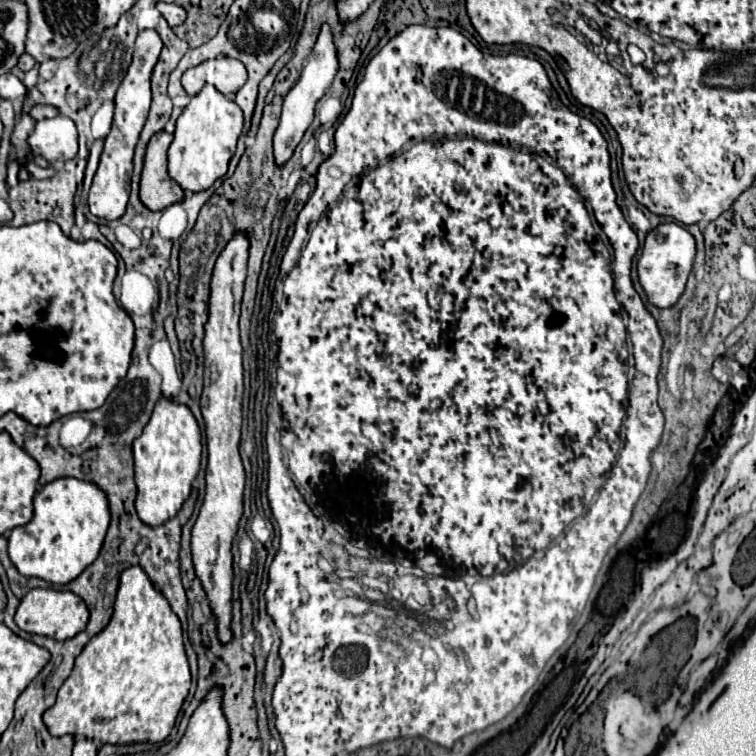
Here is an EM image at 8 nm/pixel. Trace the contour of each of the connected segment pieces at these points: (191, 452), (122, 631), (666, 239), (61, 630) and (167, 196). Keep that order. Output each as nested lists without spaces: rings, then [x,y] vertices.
[[[160,397],[154,413],[144,427],[144,433],[134,441],[134,465],[136,465],[136,511],[138,517],[146,525],[162,525],[172,519],[186,497],[190,495],[192,481],[200,469],[200,453],[202,453],[202,435],[196,417],[188,409],[174,399]]]
[[[128,567],[120,573],[120,583],[114,601],[114,613],[108,625],[94,635],[84,651],[76,657],[76,665],[70,677],[58,691],[54,707],[44,713],[44,723],[54,737],[62,735],[84,735],[112,745],[128,743],[160,743],[164,741],[182,709],[182,703],[190,689],[190,669],[182,643],[182,625],[178,615],[170,609],[170,603],[160,591],[154,589],[152,581],[142,567]]]
[[[660,223],[656,229],[648,233],[642,255],[638,259],[638,277],[650,303],[666,309],[678,301],[678,297],[684,293],[686,279],[694,265],[694,257],[696,257],[696,241],[682,225]]]
[[[32,589],[22,597],[18,611],[14,615],[14,621],[26,633],[46,635],[56,641],[64,641],[64,639],[70,639],[70,637],[78,635],[80,631],[84,631],[84,627],[88,623],[88,609],[86,609],[86,603],[70,591]]]
[[[160,131],[152,135],[144,155],[144,169],[140,179],[140,201],[150,211],[162,211],[172,203],[180,203],[184,199],[184,191],[178,183],[168,177],[166,171],[166,151],[172,143],[172,135]]]

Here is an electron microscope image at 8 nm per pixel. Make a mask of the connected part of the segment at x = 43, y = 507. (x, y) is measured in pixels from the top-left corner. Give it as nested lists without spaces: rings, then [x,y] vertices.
[[[74,477],[56,479],[34,495],[32,521],[12,529],[8,537],[8,555],[20,575],[40,577],[48,583],[66,585],[98,557],[108,525],[108,499],[94,483]]]

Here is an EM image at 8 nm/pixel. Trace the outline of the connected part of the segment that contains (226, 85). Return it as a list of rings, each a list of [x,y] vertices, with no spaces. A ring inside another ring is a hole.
[[[216,57],[188,69],[181,83],[190,97],[201,91],[205,84],[214,85],[222,95],[232,97],[246,83],[246,67],[238,59]]]

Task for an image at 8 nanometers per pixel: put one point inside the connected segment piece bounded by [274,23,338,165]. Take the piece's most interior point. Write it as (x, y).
(298, 111)

